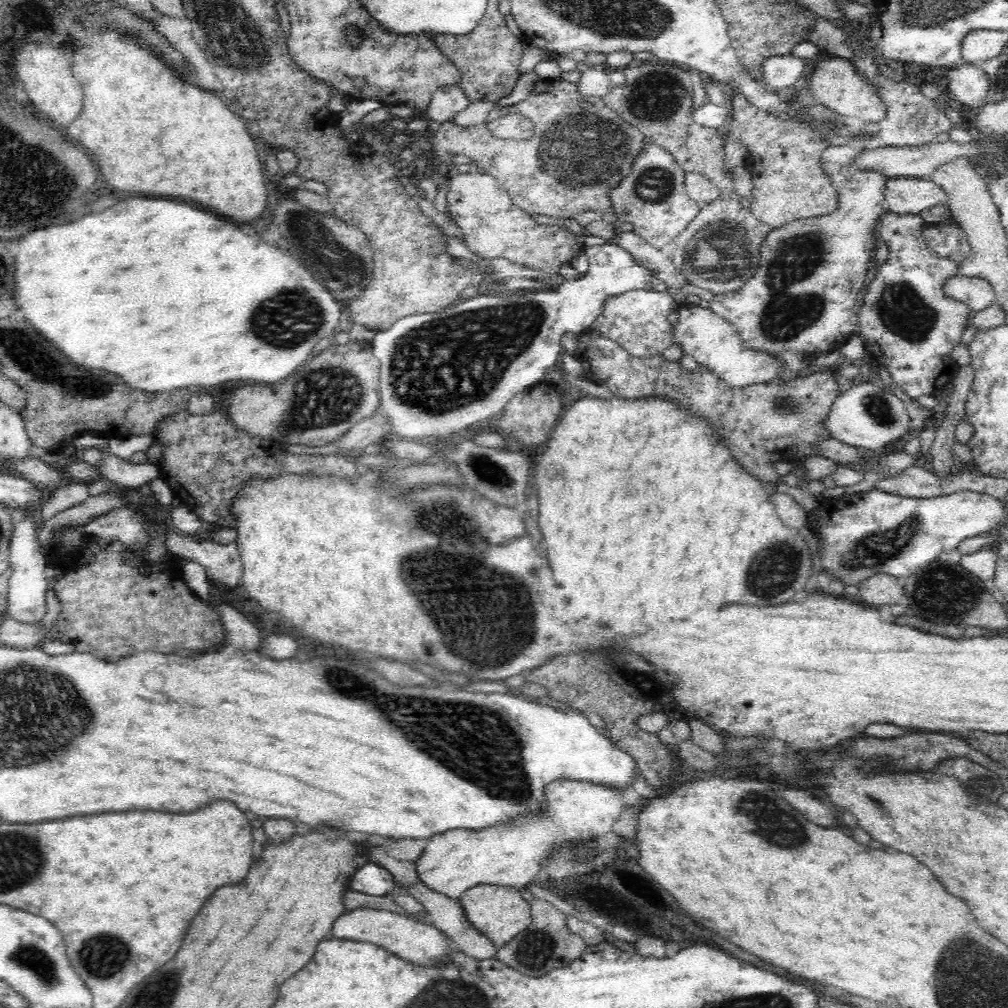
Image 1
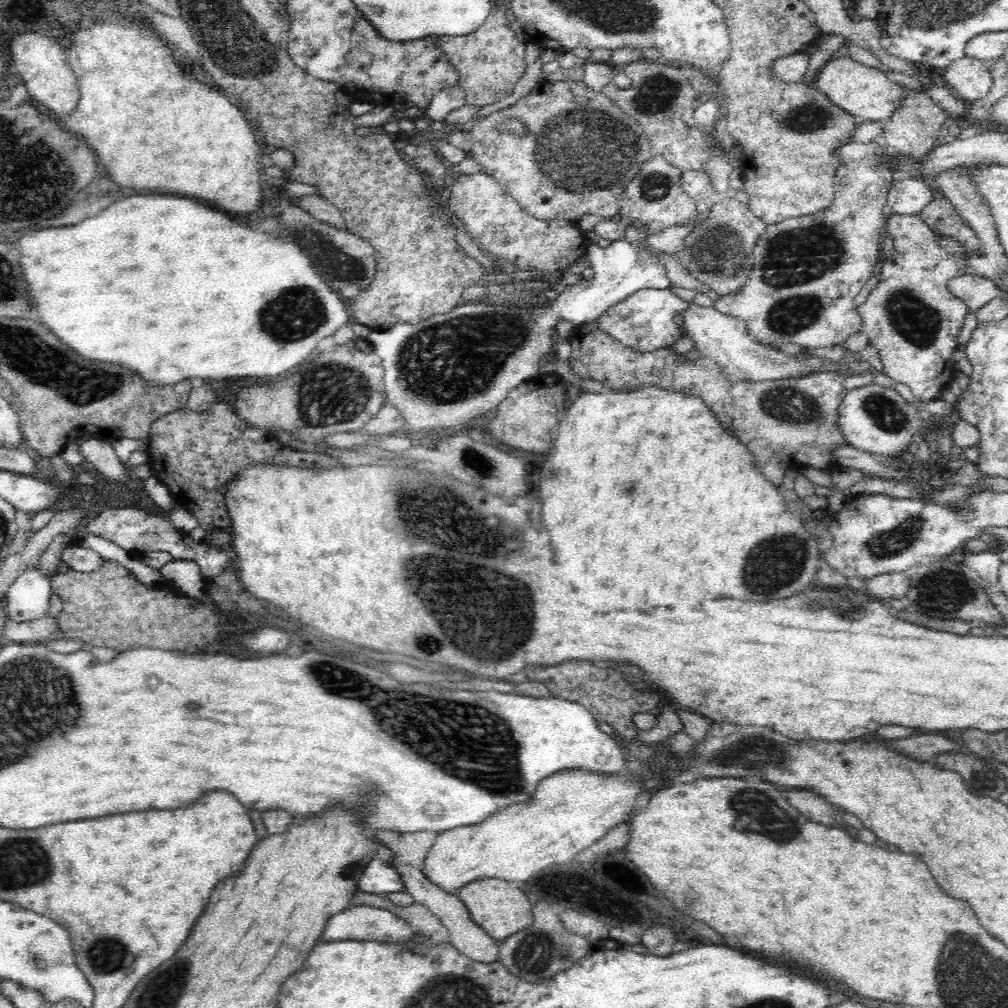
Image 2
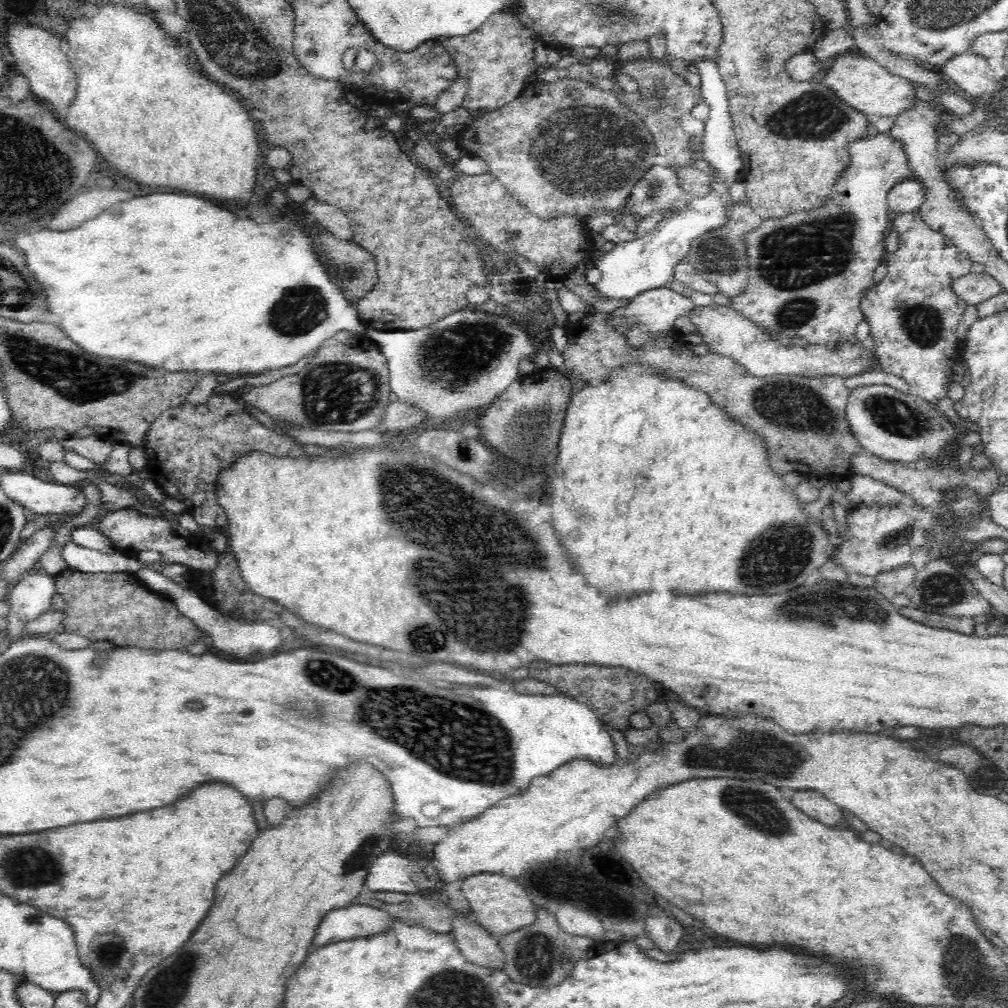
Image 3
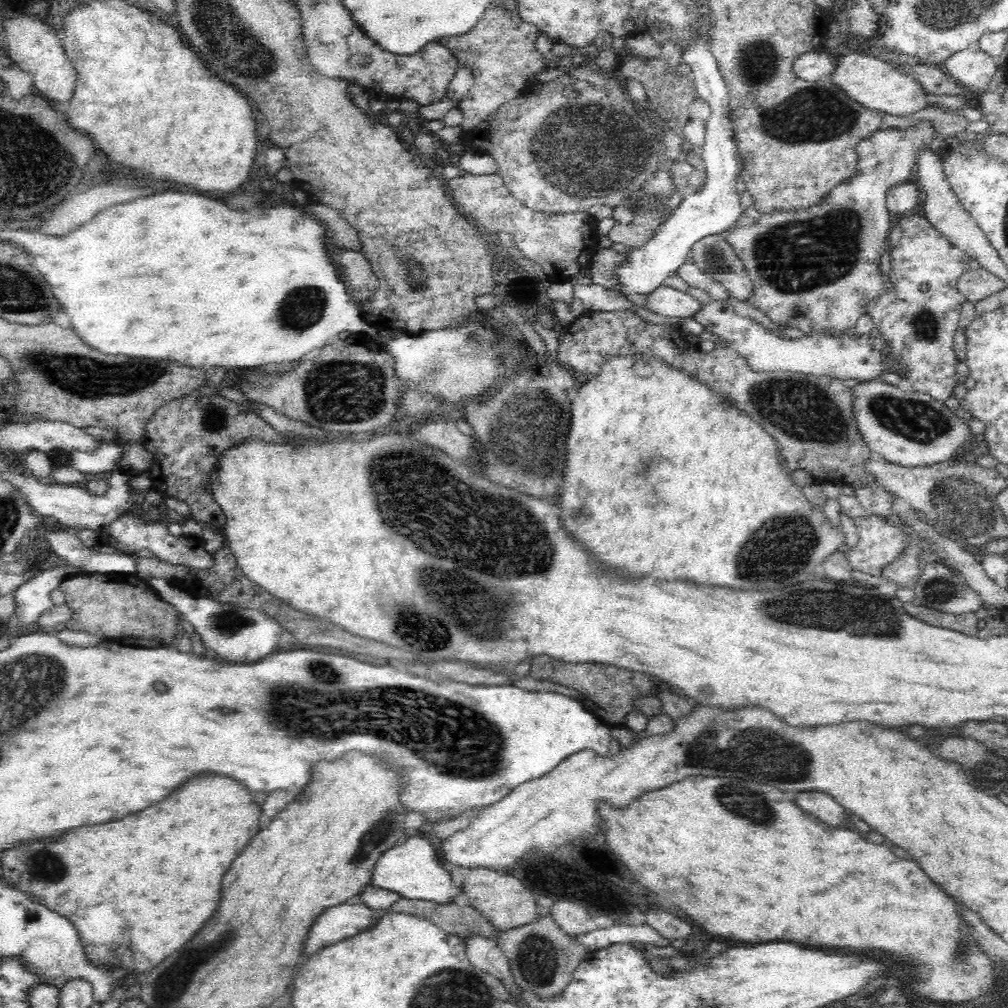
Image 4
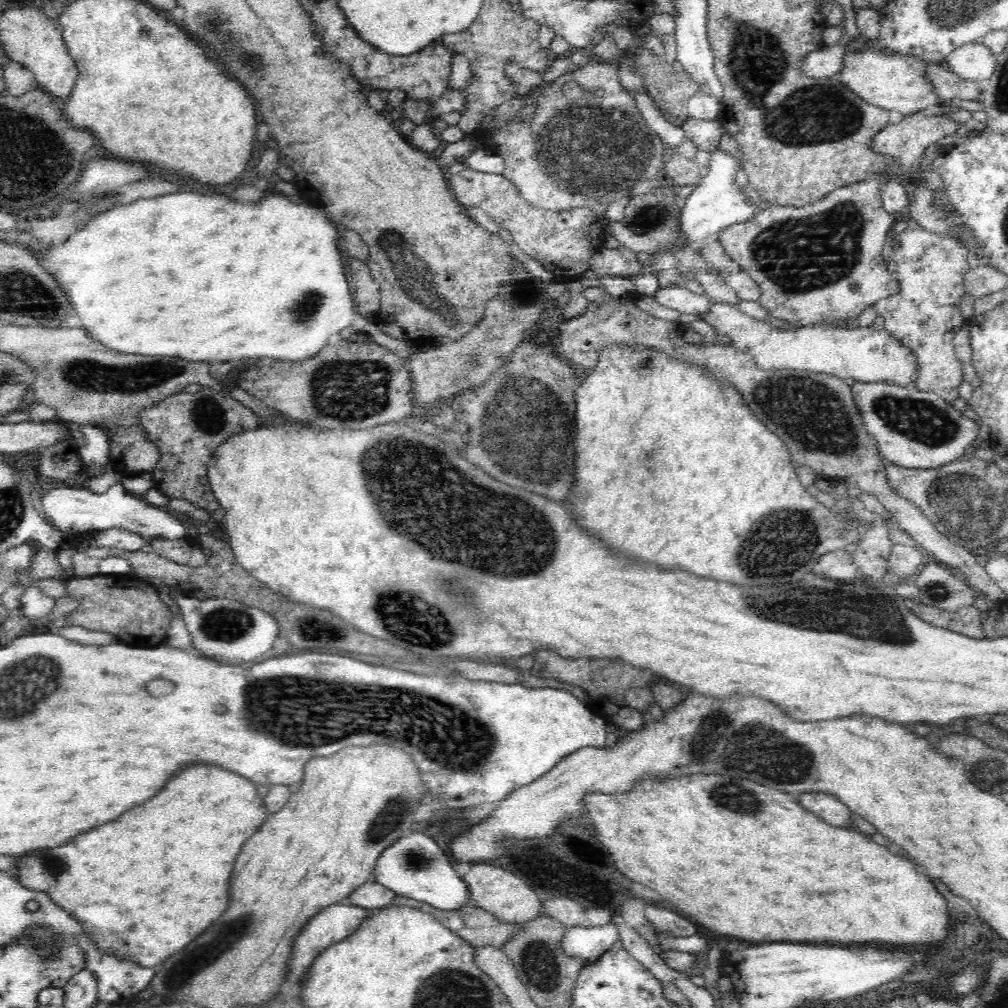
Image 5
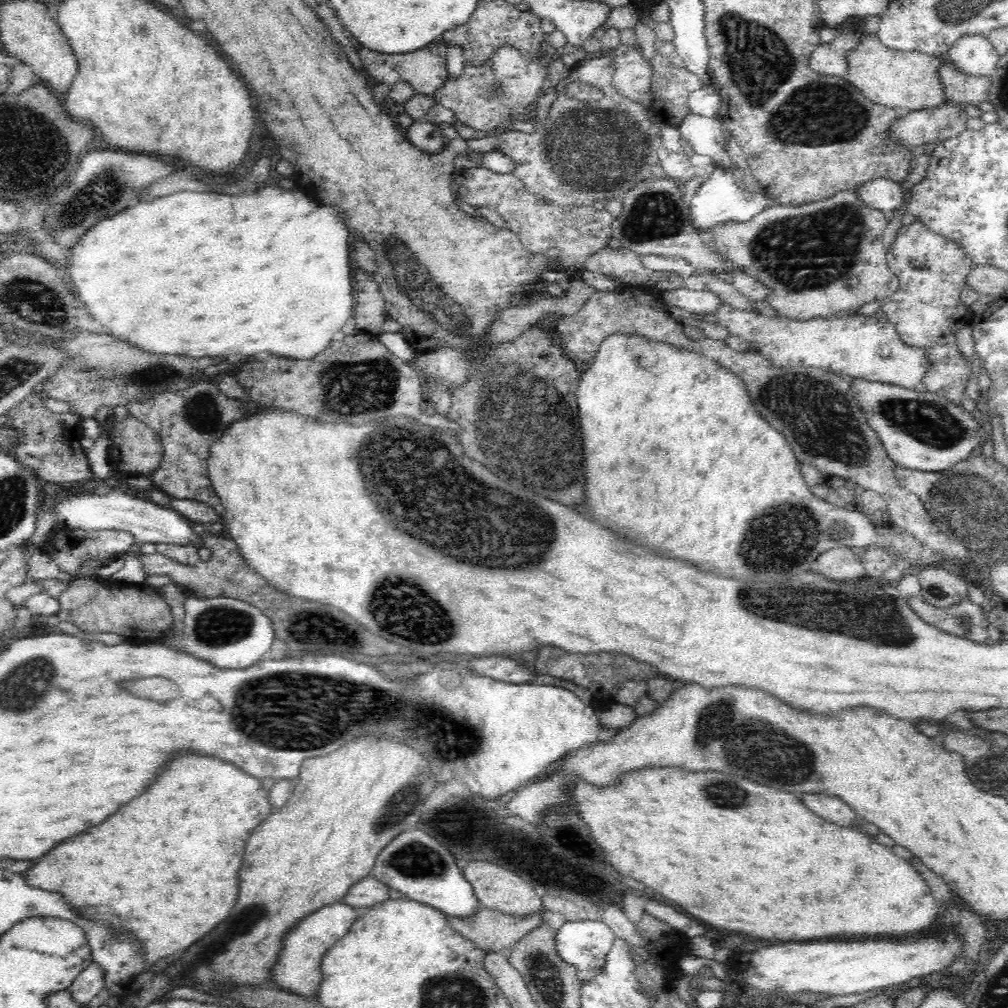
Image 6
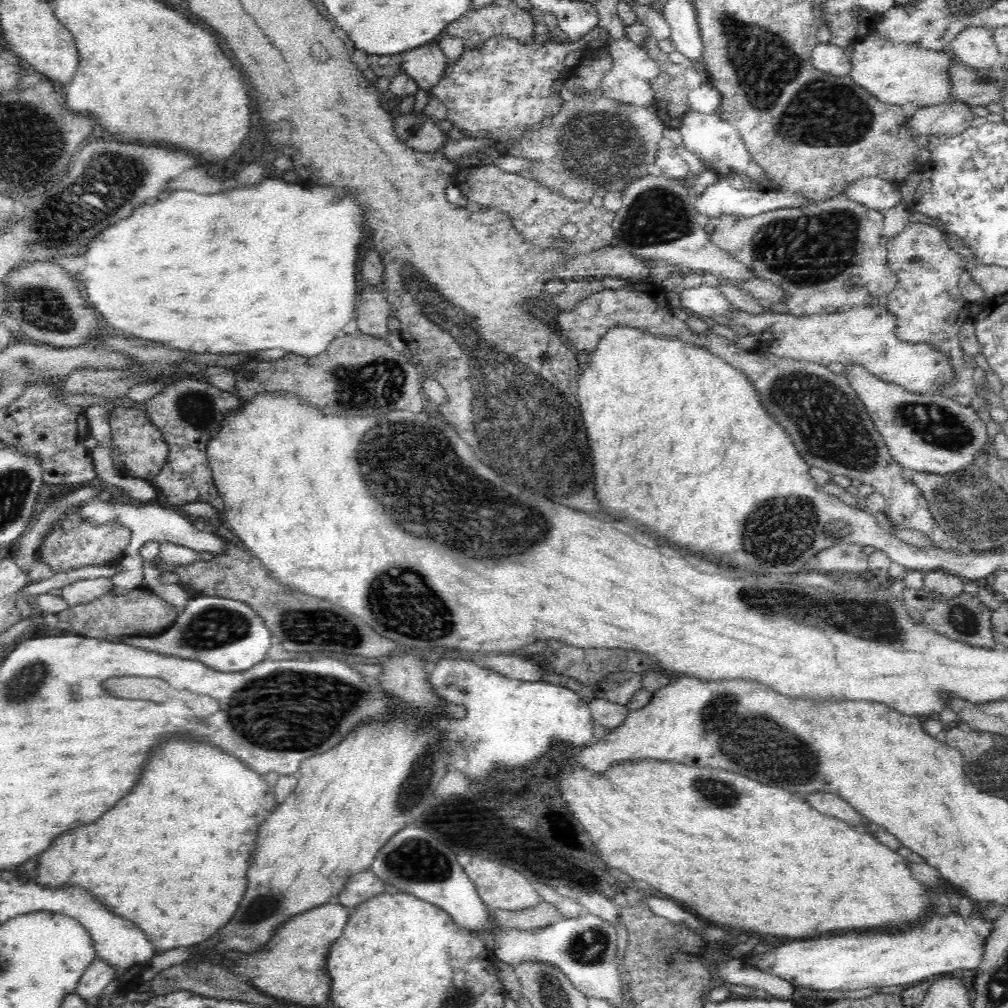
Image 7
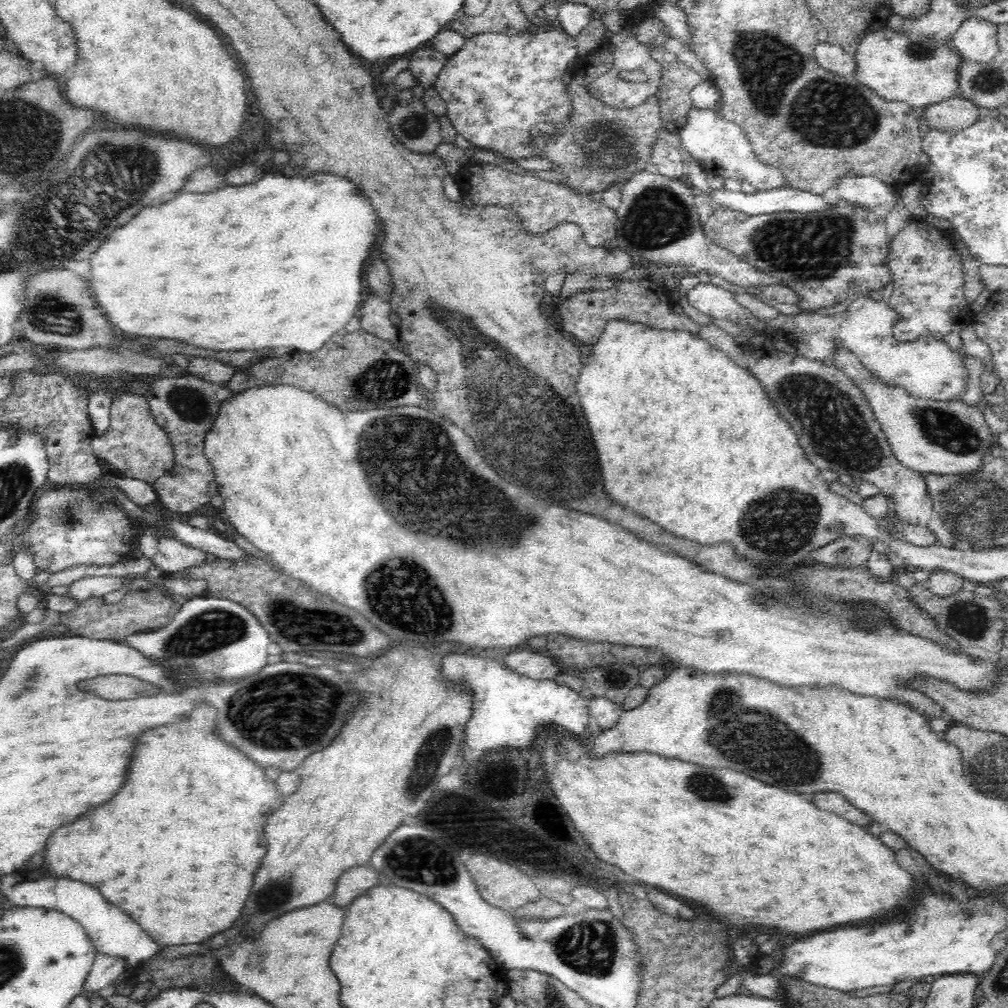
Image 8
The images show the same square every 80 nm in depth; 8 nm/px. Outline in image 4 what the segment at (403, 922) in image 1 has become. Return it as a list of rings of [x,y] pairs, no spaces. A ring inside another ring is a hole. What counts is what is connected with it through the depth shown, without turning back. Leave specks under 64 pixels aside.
[[[362,903],[330,906],[312,924],[302,946],[302,956],[308,958],[327,946],[358,934],[372,926],[378,918],[371,908]]]

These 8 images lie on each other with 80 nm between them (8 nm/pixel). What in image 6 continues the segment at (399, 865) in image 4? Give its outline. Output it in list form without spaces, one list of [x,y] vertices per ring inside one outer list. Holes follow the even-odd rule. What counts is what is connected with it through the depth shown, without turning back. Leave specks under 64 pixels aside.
[[[420,829],[397,834],[377,856],[370,874],[390,888],[418,902],[436,907],[454,918],[472,920],[480,910],[480,901],[474,887],[464,876],[454,854],[436,838]]]

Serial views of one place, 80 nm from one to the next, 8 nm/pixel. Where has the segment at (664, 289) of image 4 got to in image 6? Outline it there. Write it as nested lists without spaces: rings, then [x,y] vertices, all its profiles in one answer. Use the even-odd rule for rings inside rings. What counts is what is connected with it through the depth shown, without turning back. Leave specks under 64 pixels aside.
[[[681,287],[676,290],[662,292],[662,300],[668,307],[679,307],[694,314],[716,314],[720,306],[725,303],[722,297],[703,288],[697,290]]]

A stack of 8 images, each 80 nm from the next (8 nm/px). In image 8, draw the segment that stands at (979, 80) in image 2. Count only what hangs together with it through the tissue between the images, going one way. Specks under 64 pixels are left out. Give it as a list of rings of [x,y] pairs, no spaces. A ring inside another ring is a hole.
[[[970,17],[960,23],[948,43],[963,60],[988,62],[999,53],[998,23]]]

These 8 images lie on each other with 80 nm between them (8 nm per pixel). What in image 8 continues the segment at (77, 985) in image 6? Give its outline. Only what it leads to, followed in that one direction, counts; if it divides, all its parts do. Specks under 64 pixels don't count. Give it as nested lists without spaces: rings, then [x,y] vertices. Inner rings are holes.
[[[97,953],[92,970],[84,984],[84,991],[95,992],[110,985],[120,974],[127,971],[126,966],[128,961],[124,957]]]

